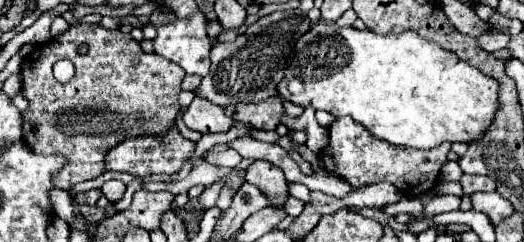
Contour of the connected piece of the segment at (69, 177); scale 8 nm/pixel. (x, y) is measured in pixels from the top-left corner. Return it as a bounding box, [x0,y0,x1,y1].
[20,23,186,189]

